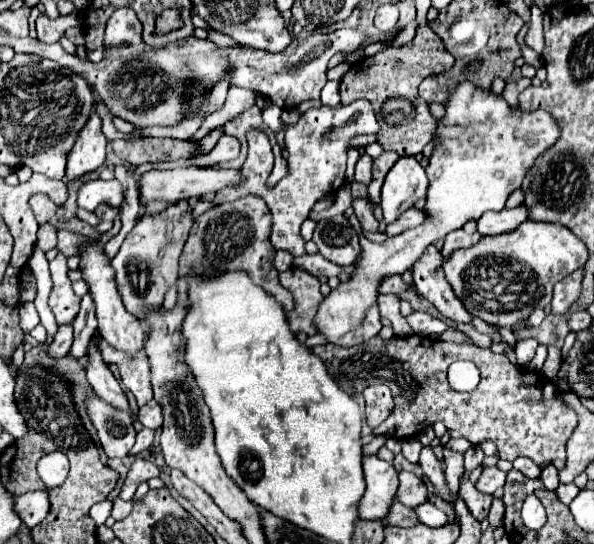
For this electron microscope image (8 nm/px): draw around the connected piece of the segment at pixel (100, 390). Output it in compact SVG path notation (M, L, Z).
M96 330L90 344L88 344L88 362L86 362L86 378L92 386L92 390L102 398L106 400L108 404L116 406L116 408L124 408L124 410L130 410L128 408L128 402L126 402L126 394L122 392L118 380L114 378L114 374L110 372L108 364L102 360L102 354L98 352L98 340L100 340L100 332Z

